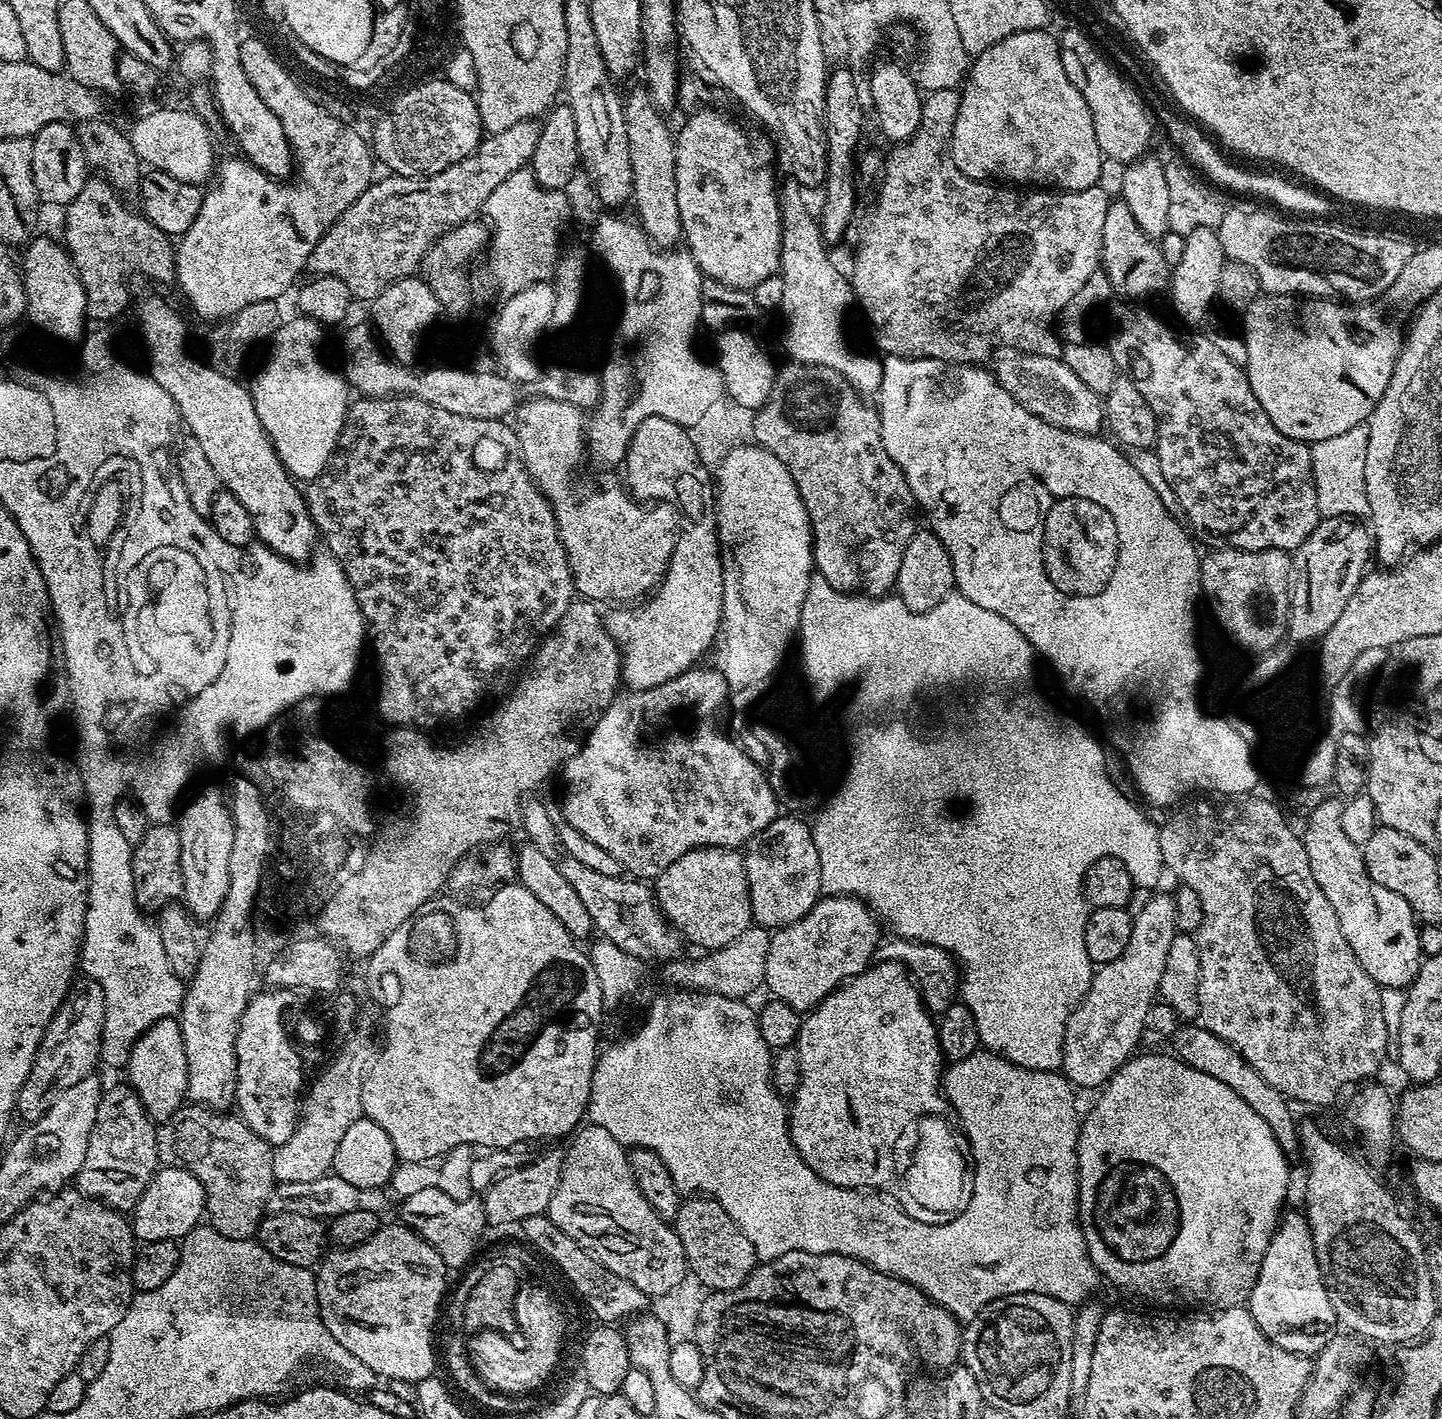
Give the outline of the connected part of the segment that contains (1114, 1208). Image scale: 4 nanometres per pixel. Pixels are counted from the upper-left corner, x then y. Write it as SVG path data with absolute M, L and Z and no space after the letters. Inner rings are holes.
M1152 1052L1149 1056L1133 1055L1103 1085L1096 1105L1083 1117L1080 1137L1076 1147L1078 1170L1080 1171L1080 1199L1078 1219L1086 1242L1090 1262L1105 1281L1116 1288L1125 1288L1136 1296L1157 1300L1160 1304L1201 1304L1204 1310L1239 1308L1247 1301L1256 1284L1266 1246L1276 1231L1278 1217L1281 1215L1280 1199L1284 1196L1284 1175L1288 1168L1284 1152L1278 1146L1270 1126L1254 1114L1254 1110L1226 1082L1218 1082L1210 1074L1191 1068L1175 1055L1159 1056Z

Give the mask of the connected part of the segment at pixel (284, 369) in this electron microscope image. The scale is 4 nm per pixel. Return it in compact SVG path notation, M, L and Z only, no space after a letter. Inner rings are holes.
M293 315L293 320L285 319L277 328L270 341L272 349L268 352L268 361L260 368L260 373L252 380L250 391L254 410L258 410L258 418L278 454L284 463L288 475L300 482L311 482L322 475L327 468L336 444L340 441L340 431L344 425L344 415L348 413L350 403L349 385L339 371L331 372L320 361L320 347L324 344L325 325L308 316Z

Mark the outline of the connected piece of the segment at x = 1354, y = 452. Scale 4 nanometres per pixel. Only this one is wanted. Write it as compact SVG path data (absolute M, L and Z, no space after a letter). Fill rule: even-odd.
M1367 423L1354 426L1334 438L1315 441L1312 449L1312 469L1318 494L1318 510L1321 517L1351 516L1364 518L1369 515L1366 498L1366 446Z

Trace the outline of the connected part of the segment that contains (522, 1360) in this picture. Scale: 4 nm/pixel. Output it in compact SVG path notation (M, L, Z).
M525 1279L519 1286L519 1290L515 1294L515 1310L516 1310L516 1319L517 1323L519 1324L519 1327L522 1329L524 1327L524 1332L526 1335L528 1335L528 1346L526 1348L518 1348L514 1343L510 1342L508 1339L509 1337L506 1337L503 1333L496 1332L496 1331L480 1331L473 1333L472 1335L469 1335L467 1337L467 1343L466 1343L466 1350L467 1350L467 1361L470 1360L473 1368L476 1370L475 1375L481 1379L485 1384L487 1384L489 1387L492 1387L495 1391L498 1391L502 1394L507 1395L521 1395L520 1392L528 1392L540 1385L542 1385L550 1376L550 1374L553 1372L559 1358L560 1354L562 1352L562 1346L564 1344L564 1338L566 1336L566 1316L564 1314L564 1310L561 1306L561 1304L558 1302L555 1294L544 1284L540 1284L534 1280L527 1280Z

